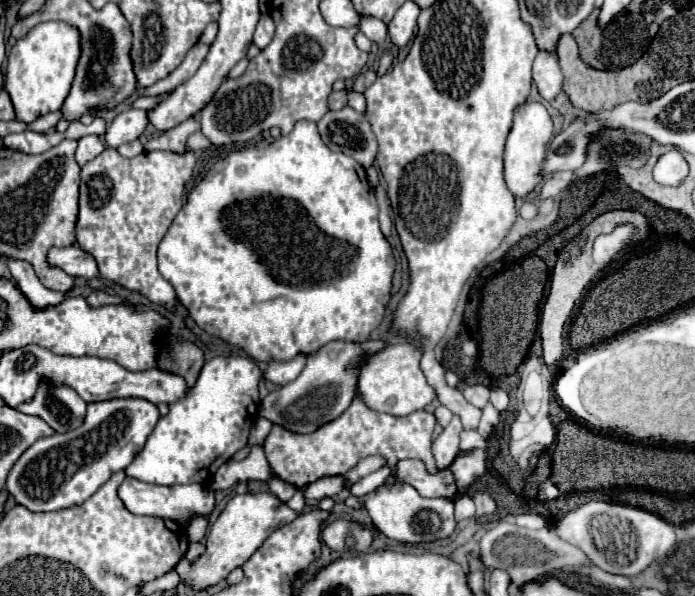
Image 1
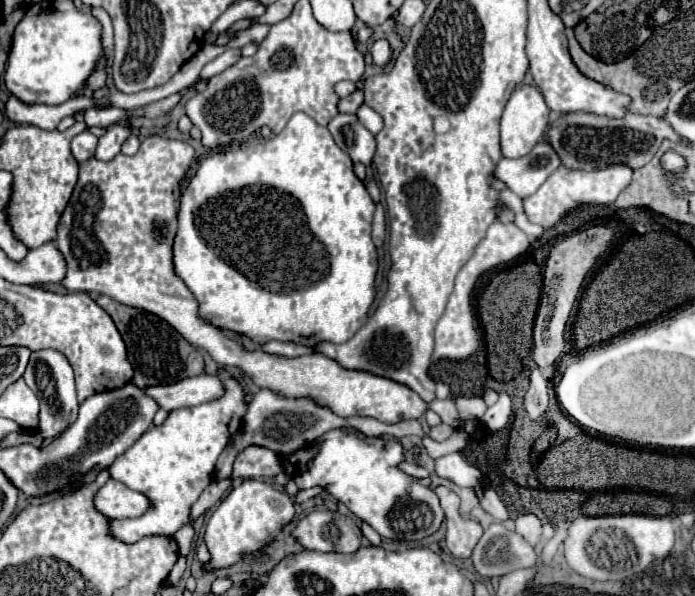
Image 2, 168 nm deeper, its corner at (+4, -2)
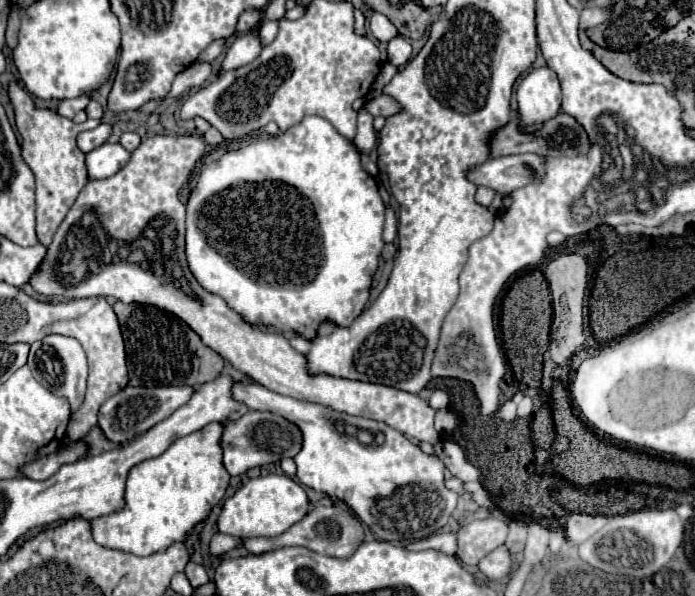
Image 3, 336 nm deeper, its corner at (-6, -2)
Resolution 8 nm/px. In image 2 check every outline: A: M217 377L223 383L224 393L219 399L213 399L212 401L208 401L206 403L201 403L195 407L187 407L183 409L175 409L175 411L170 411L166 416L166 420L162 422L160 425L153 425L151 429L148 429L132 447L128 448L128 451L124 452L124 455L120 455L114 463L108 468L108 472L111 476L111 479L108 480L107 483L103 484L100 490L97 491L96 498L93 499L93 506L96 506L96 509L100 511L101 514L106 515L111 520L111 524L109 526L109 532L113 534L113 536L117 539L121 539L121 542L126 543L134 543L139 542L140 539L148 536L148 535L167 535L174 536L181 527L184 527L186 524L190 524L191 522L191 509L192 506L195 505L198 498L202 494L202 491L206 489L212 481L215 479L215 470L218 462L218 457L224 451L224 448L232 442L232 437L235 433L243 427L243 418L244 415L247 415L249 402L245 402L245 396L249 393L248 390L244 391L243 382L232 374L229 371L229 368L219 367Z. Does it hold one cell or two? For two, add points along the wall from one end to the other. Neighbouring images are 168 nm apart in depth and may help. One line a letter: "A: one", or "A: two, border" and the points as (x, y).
A: two, border (111, 479), (113, 478), (138, 490), (149, 502), (148, 509), (139, 516), (111, 520)

